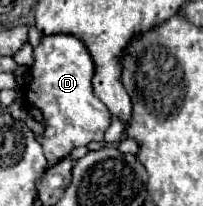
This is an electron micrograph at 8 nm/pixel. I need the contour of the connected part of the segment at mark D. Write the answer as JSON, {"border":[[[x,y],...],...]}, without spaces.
{"border":[[[44,35],[40,45],[34,47],[34,63],[28,67],[30,81],[20,85],[20,89],[26,105],[36,109],[42,117],[38,123],[44,133],[34,133],[34,137],[42,143],[48,167],[54,167],[58,161],[68,157],[76,147],[102,141],[110,127],[112,115],[92,89],[94,71],[94,59],[76,35]]]}

